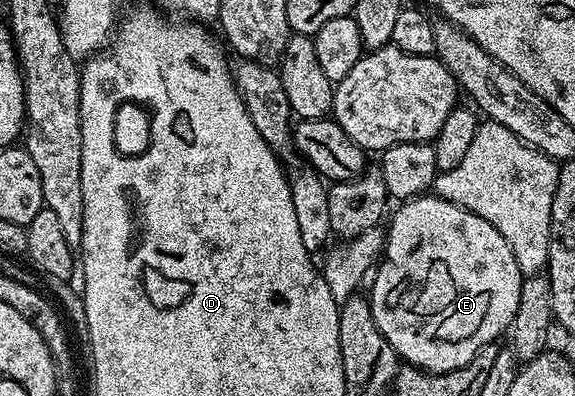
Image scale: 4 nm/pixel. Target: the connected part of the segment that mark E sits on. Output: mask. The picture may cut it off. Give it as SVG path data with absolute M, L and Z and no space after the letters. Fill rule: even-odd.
M422 196L411 198L400 203L401 206L392 214L387 222L387 233L385 235L385 249L379 259L373 278L373 291L367 294L369 307L375 316L375 324L379 332L391 344L391 348L397 354L402 363L415 366L419 370L426 370L429 374L446 374L452 370L463 368L470 360L475 357L484 346L492 346L498 340L501 333L503 335L513 324L513 317L519 308L520 286L523 279L519 264L515 260L515 252L511 252L511 244L499 236L499 228L491 228L483 216L475 216L467 212L461 206L451 204L447 200L436 196Z

